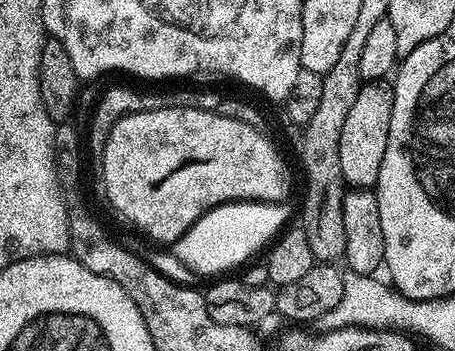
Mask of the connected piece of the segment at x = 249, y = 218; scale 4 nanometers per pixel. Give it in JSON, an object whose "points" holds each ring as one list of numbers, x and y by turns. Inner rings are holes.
{"points":[[237,201,228,202,210,210,202,216,177,240,172,247,172,253,182,265,197,276,225,274,238,265,243,266,254,253,261,251,285,228,290,217,287,202]]}

